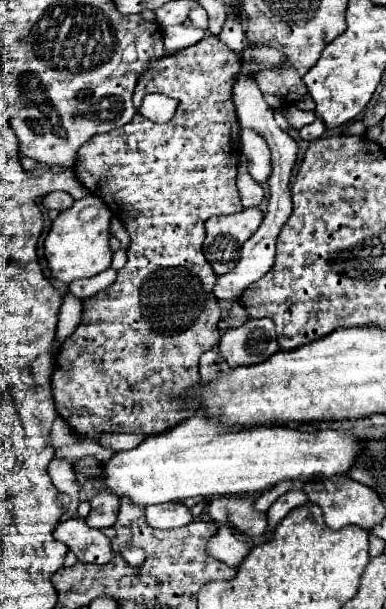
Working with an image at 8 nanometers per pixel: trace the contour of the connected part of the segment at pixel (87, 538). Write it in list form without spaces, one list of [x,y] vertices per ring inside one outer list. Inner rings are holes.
[[[72,517],[60,521],[54,529],[54,539],[64,543],[78,557],[78,561],[104,565],[112,559],[110,539],[100,529],[88,527],[84,519]]]

